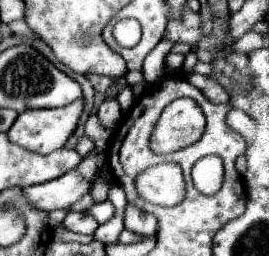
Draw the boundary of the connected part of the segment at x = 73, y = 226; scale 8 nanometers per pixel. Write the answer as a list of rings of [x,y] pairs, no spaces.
[[[79,211],[79,213],[67,213],[63,227],[73,233],[87,233],[89,235],[91,231],[95,231],[97,223],[95,223],[95,219],[91,219],[89,215],[83,215],[83,211]]]

